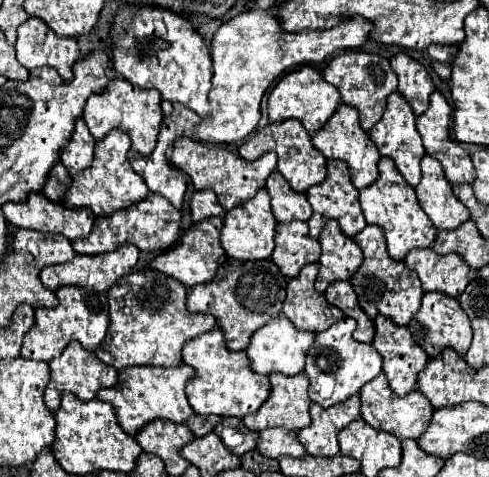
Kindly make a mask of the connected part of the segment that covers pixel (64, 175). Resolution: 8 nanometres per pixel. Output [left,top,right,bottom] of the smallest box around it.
[42,163,70,203]

